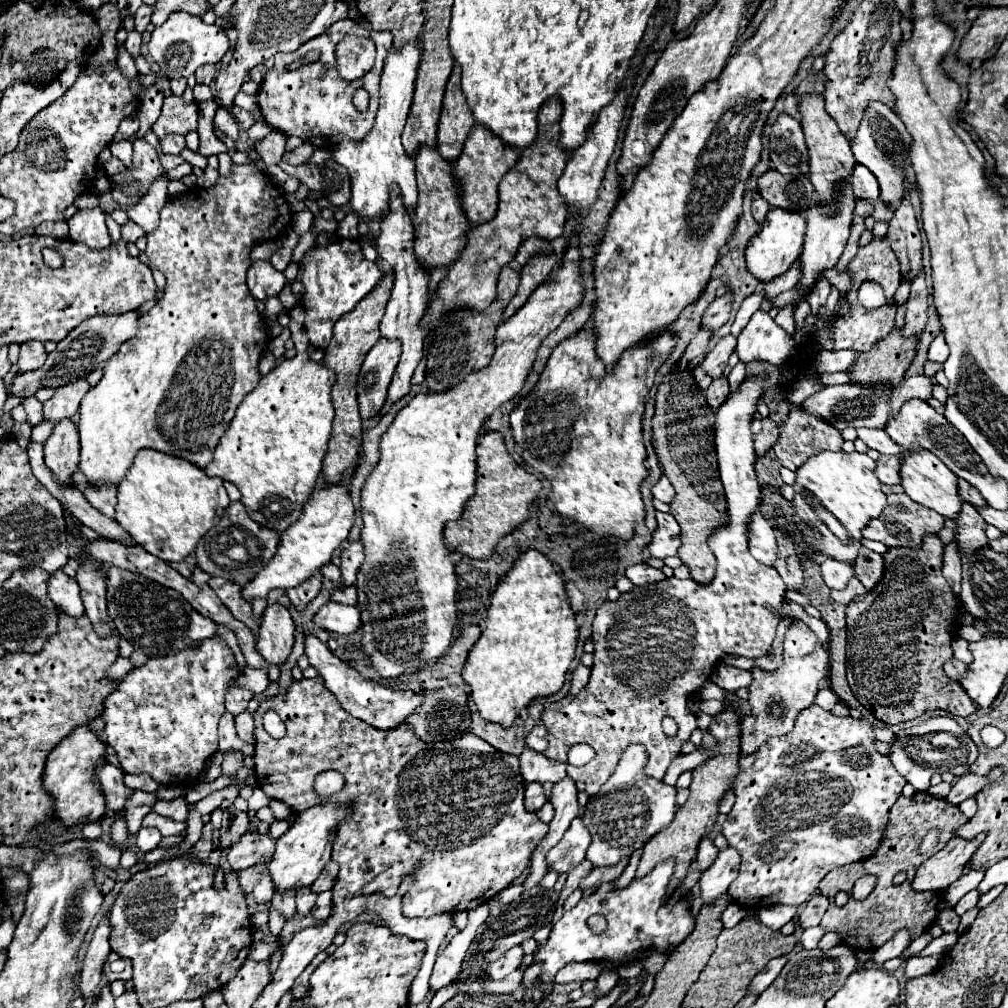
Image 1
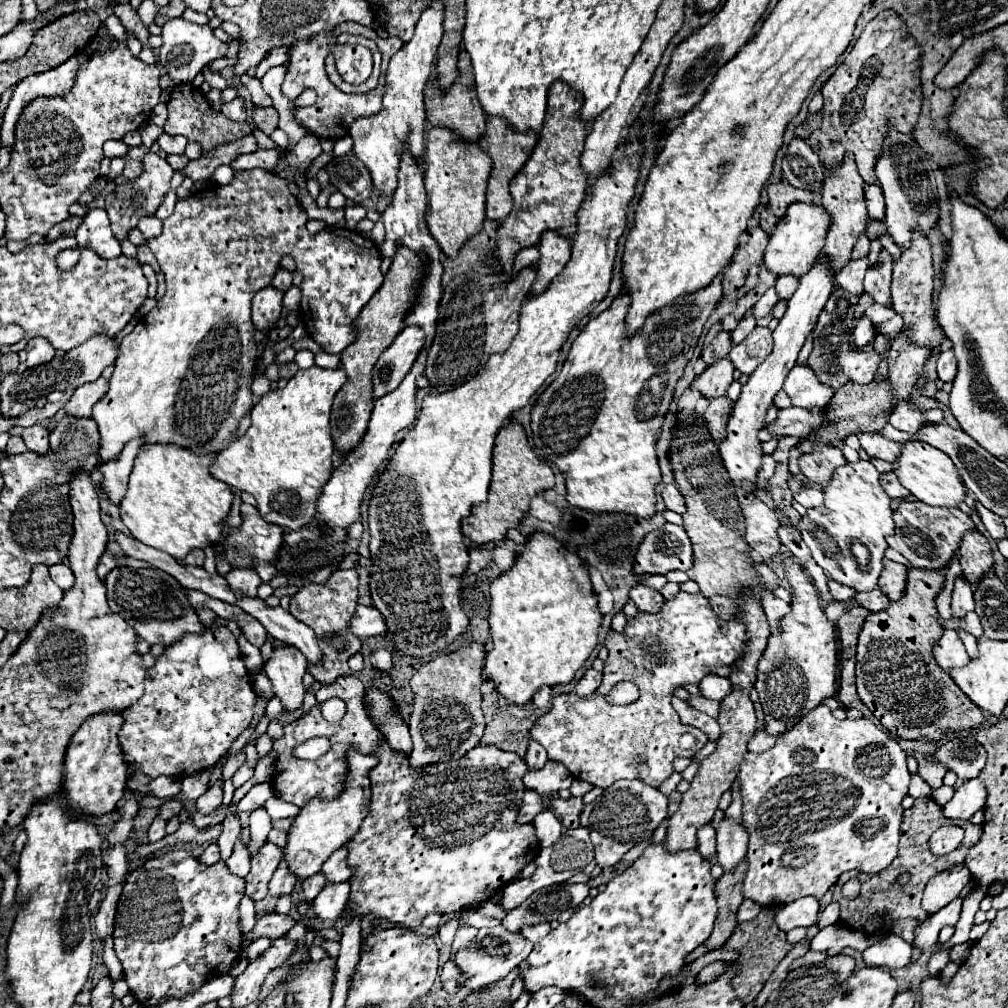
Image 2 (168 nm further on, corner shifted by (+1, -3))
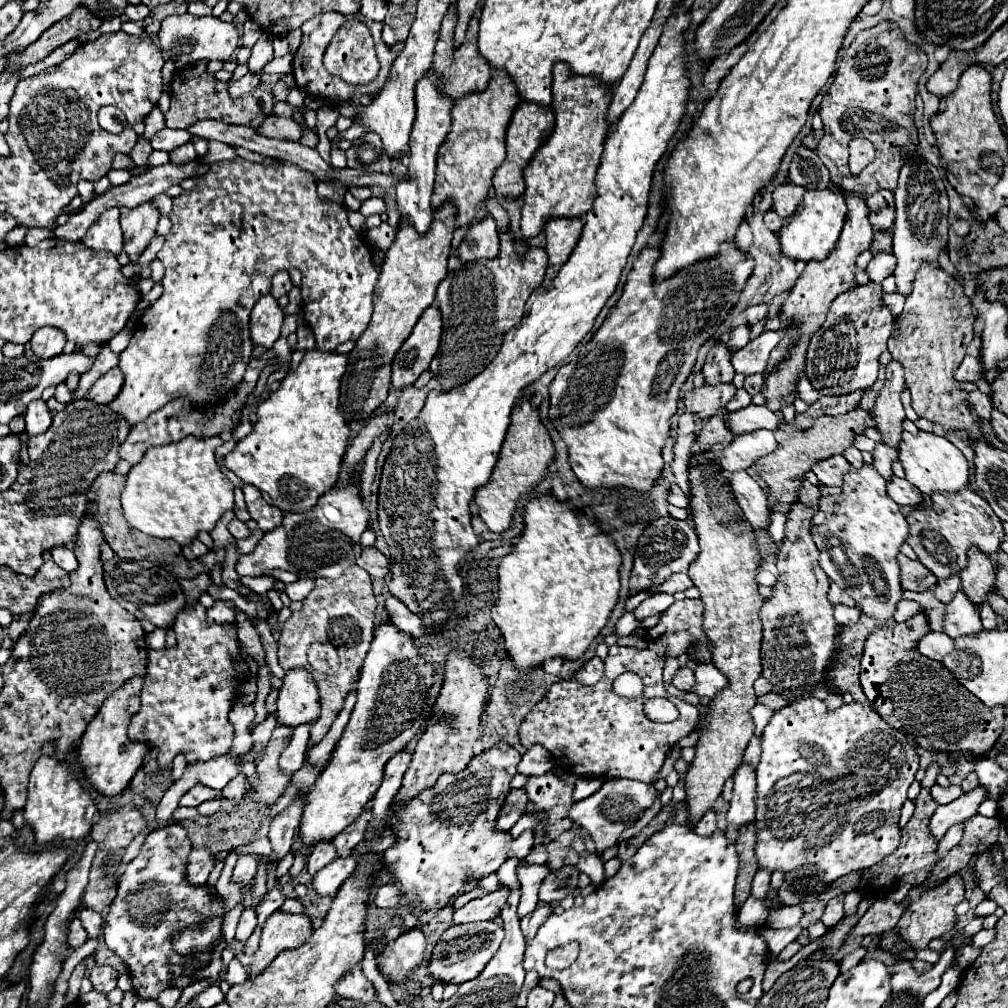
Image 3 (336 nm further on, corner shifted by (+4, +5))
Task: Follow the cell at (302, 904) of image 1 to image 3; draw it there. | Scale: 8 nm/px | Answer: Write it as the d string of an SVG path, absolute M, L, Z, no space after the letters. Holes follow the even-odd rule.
M319 843L309 859L307 859L307 873L313 877L319 869L323 869L325 865L329 865L333 859L337 859L337 853L335 853L335 847L331 843Z

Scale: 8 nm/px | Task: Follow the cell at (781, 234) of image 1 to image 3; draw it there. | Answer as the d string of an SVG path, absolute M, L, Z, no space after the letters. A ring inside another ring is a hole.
M841 189L807 191L803 197L803 205L799 205L797 213L793 217L789 217L789 221L779 231L781 253L791 259L801 259L801 261L825 259L833 251L833 247L839 239L845 215L847 215L847 207L845 207L845 199L843 199Z

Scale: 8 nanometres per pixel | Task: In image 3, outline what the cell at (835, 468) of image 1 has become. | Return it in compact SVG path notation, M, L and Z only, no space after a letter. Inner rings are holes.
M865 463L861 469L851 469L843 477L841 489L837 511L829 515L823 525L815 527L813 533L819 549L819 565L831 581L835 581L849 597L853 597L857 609L883 621L893 621L893 609L901 599L895 555L907 537L907 521L899 511L899 505L885 493L885 479L873 465ZM819 533L839 537L841 545L831 547L823 537L819 537Z

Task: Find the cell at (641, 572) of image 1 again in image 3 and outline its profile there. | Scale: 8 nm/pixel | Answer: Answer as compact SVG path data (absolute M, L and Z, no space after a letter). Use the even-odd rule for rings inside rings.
M653 593L653 595L649 595L643 603L639 603L633 613L635 613L637 619L645 619L645 617L649 617L649 615L657 615L657 613L665 611L673 601L675 601L675 599L673 599L673 595L669 595L669 593Z

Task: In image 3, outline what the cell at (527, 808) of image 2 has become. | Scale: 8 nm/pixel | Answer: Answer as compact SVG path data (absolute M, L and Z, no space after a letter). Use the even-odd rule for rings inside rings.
M511 789L511 793L505 799L505 805L497 817L497 829L509 831L515 821L525 813L527 809L527 791L525 789Z

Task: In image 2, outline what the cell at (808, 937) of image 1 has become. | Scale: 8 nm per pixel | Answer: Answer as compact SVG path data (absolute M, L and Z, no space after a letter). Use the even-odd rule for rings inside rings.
M832 925L832 927L820 929L820 933L812 941L812 949L834 955L834 953L840 953L844 947L852 947L856 951L866 951L868 947L872 947L878 941L882 941L882 937L870 937L864 933L854 935L852 929Z

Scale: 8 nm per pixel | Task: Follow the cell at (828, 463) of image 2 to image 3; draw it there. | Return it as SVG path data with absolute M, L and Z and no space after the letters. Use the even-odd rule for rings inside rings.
M843 455L827 457L827 459L823 459L823 461L819 461L817 465L811 467L811 471L817 475L817 479L823 485L835 485L835 487L841 487L843 475L849 469L851 469L851 465L849 465L849 461Z

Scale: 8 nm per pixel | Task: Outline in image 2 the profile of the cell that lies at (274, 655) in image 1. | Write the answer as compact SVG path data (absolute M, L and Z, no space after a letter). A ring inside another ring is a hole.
M278 645L272 651L272 657L264 665L264 673L272 681L274 695L282 701L286 711L296 711L304 703L304 673L306 657L292 645Z

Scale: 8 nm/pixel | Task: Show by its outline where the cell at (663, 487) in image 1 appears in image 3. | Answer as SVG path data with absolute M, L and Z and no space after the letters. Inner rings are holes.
M671 485L669 489L669 503L675 507L687 507L687 495L679 489L679 485Z

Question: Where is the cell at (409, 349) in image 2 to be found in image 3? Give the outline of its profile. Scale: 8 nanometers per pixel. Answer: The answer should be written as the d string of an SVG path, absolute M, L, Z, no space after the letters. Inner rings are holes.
M431 305L423 311L411 337L399 347L395 353L395 361L391 363L391 389L403 389L413 385L413 381L429 369L433 355L437 353L441 339L441 317L439 309Z

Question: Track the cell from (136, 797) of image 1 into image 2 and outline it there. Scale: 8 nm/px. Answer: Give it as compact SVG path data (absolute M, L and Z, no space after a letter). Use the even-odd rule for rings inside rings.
M170 799L170 801L166 801L166 803L158 809L158 817L172 819L172 817L178 817L182 809L184 809L184 803L182 803L180 799Z

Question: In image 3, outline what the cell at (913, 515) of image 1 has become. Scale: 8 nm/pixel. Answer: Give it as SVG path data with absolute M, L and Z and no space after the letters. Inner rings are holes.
M961 489L955 493L933 493L931 507L915 507L907 515L909 535L907 545L913 547L917 559L939 579L959 573L967 565L965 551L969 547L979 547L987 555L997 553L1003 539L1003 527L999 517L993 513L989 503L971 489Z

